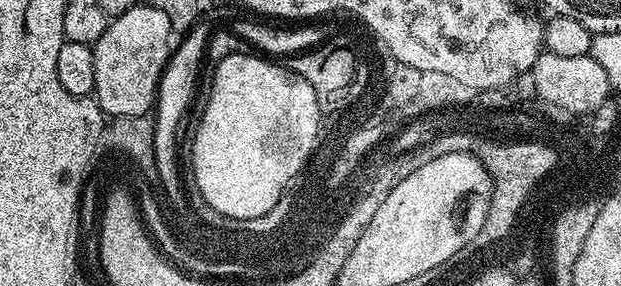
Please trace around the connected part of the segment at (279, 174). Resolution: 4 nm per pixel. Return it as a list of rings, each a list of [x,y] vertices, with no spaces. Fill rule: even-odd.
[[[235,53],[224,57],[220,65],[214,70],[214,80],[212,81],[212,93],[208,97],[208,105],[202,114],[202,120],[199,122],[199,131],[195,135],[194,148],[192,149],[192,161],[194,162],[195,183],[199,187],[204,200],[216,211],[223,214],[226,220],[230,219],[251,219],[264,215],[264,208],[270,207],[270,202],[278,197],[278,191],[284,190],[284,184],[289,175],[293,174],[302,163],[304,153],[310,151],[310,142],[312,142],[312,116],[313,106],[316,100],[316,93],[304,77],[300,77],[296,72],[291,71],[289,66],[280,64],[278,61],[271,61],[261,54]]]

